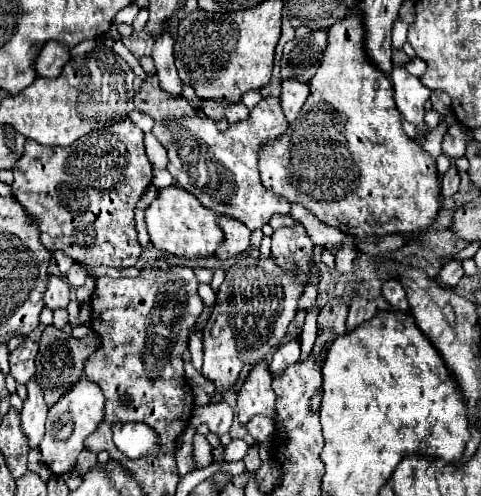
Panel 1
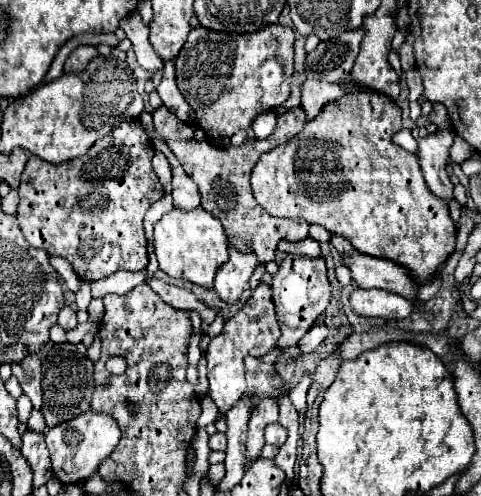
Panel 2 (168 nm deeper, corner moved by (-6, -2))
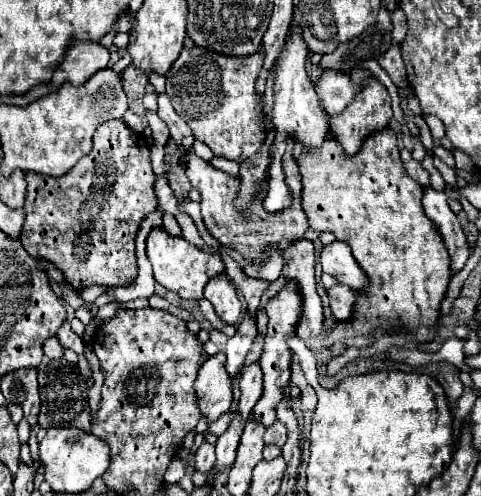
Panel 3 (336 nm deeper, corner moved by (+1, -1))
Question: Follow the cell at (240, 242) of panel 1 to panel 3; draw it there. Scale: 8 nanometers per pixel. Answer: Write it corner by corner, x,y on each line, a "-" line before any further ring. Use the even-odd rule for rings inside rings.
221,275
221,277
211,279
211,283
205,287
205,299
211,301
217,317
223,323
237,327
243,305
237,299
237,293
235,293
233,285
229,283
227,275

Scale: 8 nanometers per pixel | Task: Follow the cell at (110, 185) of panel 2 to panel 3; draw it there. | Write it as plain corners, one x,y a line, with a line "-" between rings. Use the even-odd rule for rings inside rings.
113,119
99,125
93,137
93,149
85,155
69,173
59,179
27,173
27,199
25,199
25,225
21,243
35,259
51,261
67,279
67,283
79,291
89,285
103,287
127,287
137,277
135,265
135,235
141,221
157,209
157,197
153,191
155,175
149,161
149,145
143,135
133,135
125,123

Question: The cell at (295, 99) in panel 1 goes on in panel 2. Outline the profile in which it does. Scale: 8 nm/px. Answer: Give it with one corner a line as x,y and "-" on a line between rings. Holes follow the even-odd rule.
306,80
302,84
302,102
300,106
306,112
306,118
312,120
326,102
338,100
342,96
342,88
338,84
328,84
324,80

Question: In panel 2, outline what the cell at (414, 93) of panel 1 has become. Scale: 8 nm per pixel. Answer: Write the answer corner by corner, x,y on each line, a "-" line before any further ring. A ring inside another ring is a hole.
447,129
445,132
442,130
426,134
426,138
418,138
418,160
426,184
436,196
444,200
452,198
452,182
446,172
446,162
454,136
456,136
454,131

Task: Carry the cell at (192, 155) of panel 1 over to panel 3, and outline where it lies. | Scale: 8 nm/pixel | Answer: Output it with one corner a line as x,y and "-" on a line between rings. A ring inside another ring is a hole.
193,149
187,151
187,157
185,157
185,159
187,159
187,177
189,177
189,181
191,181
191,187
195,187
195,189
199,191
199,195
201,195
199,205
201,205
201,215
203,215
203,223
205,223
207,231
209,231
219,243
223,243
225,247
239,251
245,259
255,259
255,261
257,261
257,257
263,253
265,245
273,245
275,249
271,249
273,255
271,255
269,263
265,263
265,265
259,265
259,263
249,265
249,267
245,267
245,273
247,273
249,277
267,279
267,281
279,279
281,269
283,269
281,251
287,247
287,243
291,243
293,239
303,237
305,231
309,229
307,215
305,215
305,211
301,209
301,175
295,157
293,157
293,149
287,149
285,159
283,159
285,181
291,191
293,191
293,205
291,205
287,211
283,211
283,213
273,213
273,215
265,213
265,209
263,209
263,197
265,197
265,191
267,191
265,185
267,185
269,181
268,176
263,180
261,197
257,197
257,201
253,201
253,203
249,205
249,215
247,215
247,213
241,215
241,213
237,213
237,211
233,209
233,199
235,199
237,193
239,193
239,179
235,179
235,177
231,177
231,175
227,175
227,173
223,173
223,171
211,167
207,161
199,159
199,157
193,153

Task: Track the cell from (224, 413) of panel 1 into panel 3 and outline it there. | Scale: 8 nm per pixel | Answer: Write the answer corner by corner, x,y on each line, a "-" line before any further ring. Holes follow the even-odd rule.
203,443
195,453
195,469
207,475
209,467
213,467
213,459
215,459
215,445

